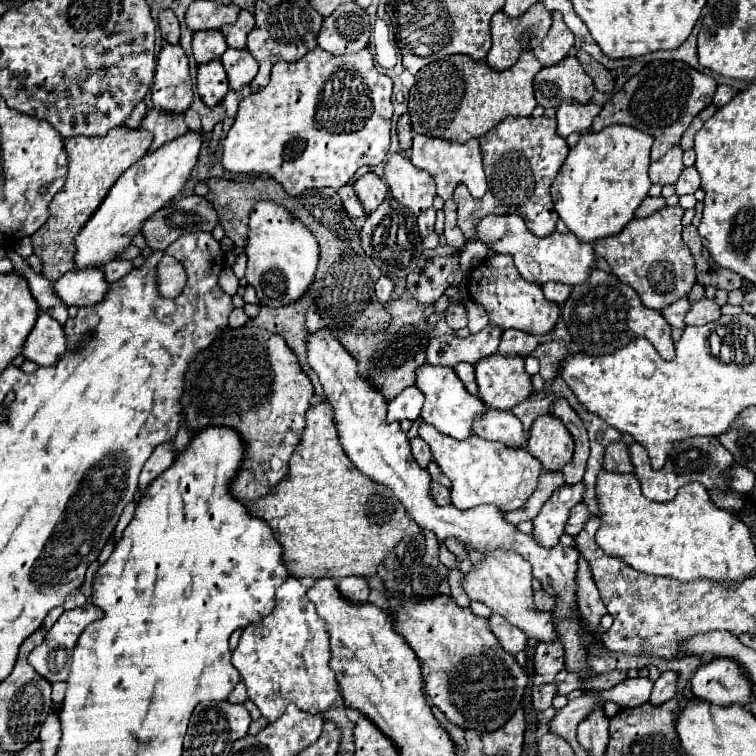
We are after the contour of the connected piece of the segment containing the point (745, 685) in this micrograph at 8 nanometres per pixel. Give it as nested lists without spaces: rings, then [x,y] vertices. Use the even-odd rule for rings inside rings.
[[[715,659],[695,671],[691,679],[691,691],[717,705],[747,705],[751,683],[735,661]]]

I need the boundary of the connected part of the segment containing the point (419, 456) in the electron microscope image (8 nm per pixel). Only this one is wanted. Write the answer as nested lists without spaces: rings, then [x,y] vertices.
[[[419,435],[413,437],[411,449],[413,449],[413,457],[419,461],[419,465],[421,467],[427,467],[427,463],[431,461],[431,451],[429,451],[427,443],[423,443],[423,439],[419,439]]]

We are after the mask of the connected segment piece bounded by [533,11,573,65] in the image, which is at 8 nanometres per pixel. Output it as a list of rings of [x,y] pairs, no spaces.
[[[553,11],[553,25],[545,35],[543,43],[533,51],[541,65],[557,65],[573,49],[573,33],[561,19],[559,11]]]

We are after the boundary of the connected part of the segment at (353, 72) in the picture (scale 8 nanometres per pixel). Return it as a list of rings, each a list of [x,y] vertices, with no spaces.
[[[321,47],[309,51],[303,59],[299,61],[293,61],[293,63],[275,63],[273,71],[271,71],[271,81],[265,89],[261,89],[259,93],[255,95],[249,95],[245,97],[241,103],[239,103],[239,111],[237,111],[237,117],[235,117],[235,123],[233,127],[229,129],[225,141],[223,141],[223,155],[221,155],[221,165],[231,171],[231,173],[245,173],[245,175],[261,175],[261,173],[267,173],[271,179],[275,179],[289,195],[301,195],[303,191],[307,189],[319,189],[319,187],[341,187],[345,183],[349,183],[355,175],[355,171],[363,165],[369,165],[369,167],[375,167],[379,165],[387,151],[389,151],[389,131],[391,131],[391,117],[393,117],[393,103],[391,103],[391,89],[393,89],[393,81],[391,77],[379,73],[373,65],[373,57],[369,53],[369,49],[363,49],[359,53],[351,53],[351,55],[331,55],[327,51],[323,51]]]

